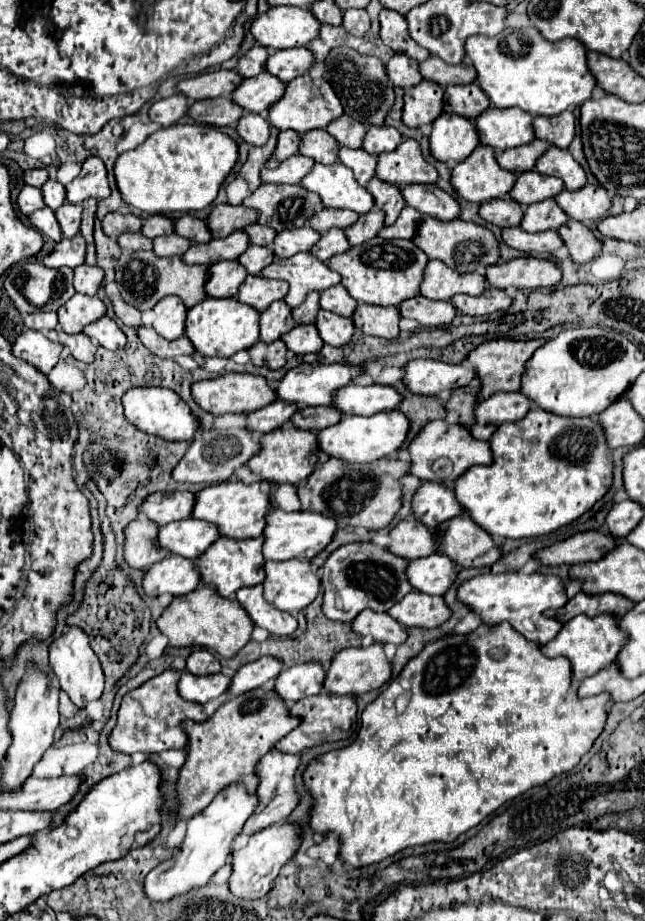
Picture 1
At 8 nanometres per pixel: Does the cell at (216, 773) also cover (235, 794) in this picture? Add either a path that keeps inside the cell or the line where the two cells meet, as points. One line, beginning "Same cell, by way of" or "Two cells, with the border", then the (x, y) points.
Two cells, with the border (186, 821), (190, 817), (197, 815), (200, 811), (203, 811), (221, 790), (224, 790), (232, 783), (242, 783), (250, 795), (255, 793)

